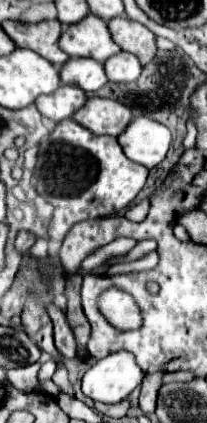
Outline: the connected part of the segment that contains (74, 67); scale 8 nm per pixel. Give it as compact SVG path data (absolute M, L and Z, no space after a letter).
M68 59L60 71L60 79L64 85L76 85L90 93L102 89L108 83L102 63L82 59Z

